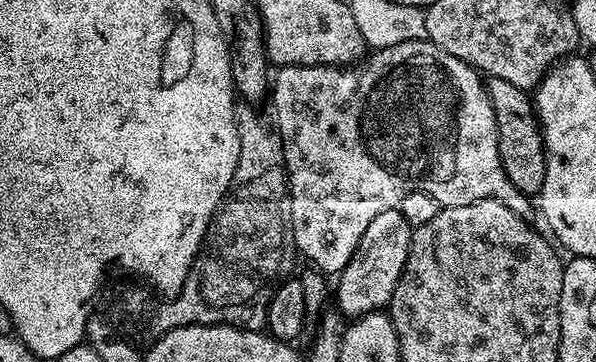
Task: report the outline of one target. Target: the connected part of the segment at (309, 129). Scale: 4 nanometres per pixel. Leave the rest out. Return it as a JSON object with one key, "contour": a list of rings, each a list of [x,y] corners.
{"contour":[[[427,45],[424,51],[415,51],[404,63],[399,63],[364,99],[355,103],[355,79],[346,75],[342,66],[338,67],[305,67],[292,65],[281,67],[274,72],[273,90],[269,99],[275,102],[275,119],[279,137],[283,141],[283,166],[287,168],[287,184],[291,186],[291,204],[293,205],[293,233],[295,245],[300,256],[311,259],[310,266],[316,271],[322,271],[324,276],[335,277],[349,265],[352,255],[362,241],[363,234],[369,229],[369,223],[379,213],[396,210],[408,191],[420,191],[437,197],[440,208],[473,205],[482,199],[496,199],[501,201],[513,213],[524,217],[530,216],[532,200],[523,192],[518,191],[513,181],[507,176],[503,168],[503,157],[499,144],[499,125],[495,116],[495,109],[491,104],[491,97],[487,92],[484,76],[470,67],[465,61],[453,57],[449,53],[439,50],[434,45]]]}

